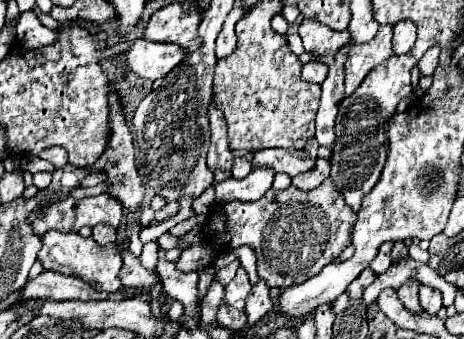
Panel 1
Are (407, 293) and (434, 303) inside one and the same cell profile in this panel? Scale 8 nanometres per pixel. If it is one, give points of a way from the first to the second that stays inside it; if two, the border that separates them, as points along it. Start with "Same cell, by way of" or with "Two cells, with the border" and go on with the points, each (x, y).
Two cells, with the border (420, 284), (418, 289), (418, 297), (422, 309), (424, 311)

